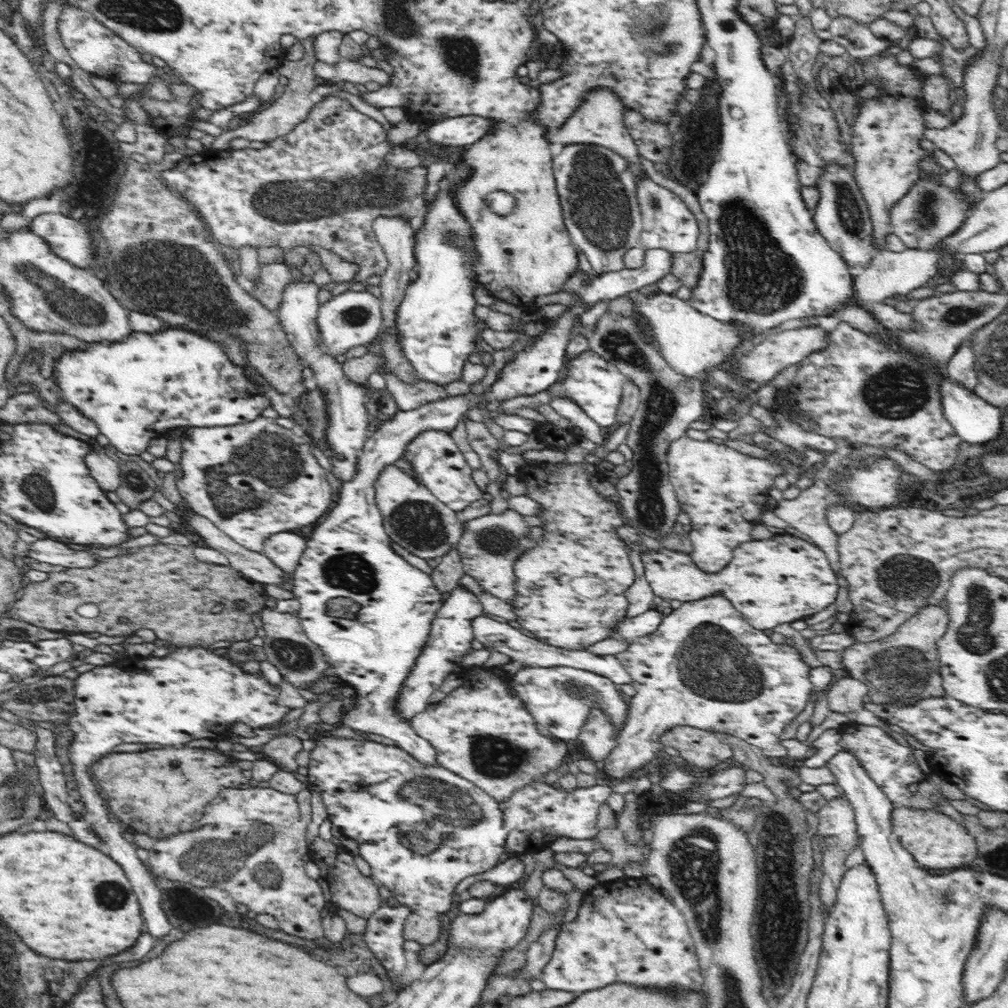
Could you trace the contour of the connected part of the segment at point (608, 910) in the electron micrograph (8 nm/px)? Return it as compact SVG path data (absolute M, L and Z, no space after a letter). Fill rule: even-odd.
M624 876L614 881L598 883L585 893L576 918L563 922L560 927L552 958L540 974L548 989L578 994L605 987L610 983L622 982L637 984L640 988L683 988L692 992L702 990L704 977L684 915L663 896L662 890L648 883L646 879Z

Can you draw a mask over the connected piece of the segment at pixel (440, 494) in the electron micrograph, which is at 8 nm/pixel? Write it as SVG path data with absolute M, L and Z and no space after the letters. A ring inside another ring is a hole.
M440 430L421 432L408 443L403 455L416 471L416 478L452 511L460 512L475 500L486 496L472 478L473 470L468 466L459 447L454 444L451 433Z

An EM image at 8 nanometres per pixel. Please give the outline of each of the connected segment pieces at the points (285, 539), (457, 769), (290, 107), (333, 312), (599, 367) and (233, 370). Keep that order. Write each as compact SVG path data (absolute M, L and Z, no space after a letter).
M284 531L264 540L262 553L284 571L286 579L292 580L304 548L306 548L306 537L298 536L292 531Z
M493 670L486 678L486 674L476 673L474 684L460 686L452 690L444 700L429 705L409 722L418 736L426 739L434 748L437 762L450 772L473 782L484 792L496 799L499 803L508 800L518 788L530 784L532 780L540 780L550 770L560 768L568 754L566 741L552 740L542 735L536 727L534 717L526 709L526 705L516 695L510 692L512 680L506 680L506 673Z
M315 37L302 39L301 43L305 50L305 55L301 60L290 61L285 58L282 65L276 70L279 76L285 76L289 80L289 84L284 86L282 95L270 104L268 110L255 113L253 118L248 121L244 126L236 129L226 128L223 134L216 136L212 144L215 150L229 150L229 143L234 138L246 138L248 141L256 142L272 142L276 138L286 136L297 124L306 120L310 114L311 108L315 105L317 98L312 95L312 90L320 82L318 76L314 72L313 66L318 61L316 60L316 53L314 53L314 40Z
M345 291L334 295L318 308L318 329L322 335L325 346L322 349L326 353L343 359L344 354L354 346L370 346L380 334L380 326L383 323L381 313L381 299L368 291Z
M590 348L582 352L580 356L568 358L566 366L566 378L559 380L548 388L549 393L554 397L568 398L584 410L593 422L596 422L603 429L613 428L616 424L616 412L622 400L624 383L627 381L626 376L614 366L614 364L602 358Z
M170 328L170 330L161 330L155 333L144 333L132 330L132 332L122 341L104 344L104 342L90 343L88 348L82 348L78 350L70 350L70 352L64 352L56 364L52 366L51 376L55 377L59 386L59 392L61 391L64 403L70 403L74 406L74 409L82 412L82 415L90 418L108 440L110 444L116 448L116 450L122 452L122 454L140 455L142 452L146 452L145 449L148 446L150 440L155 439L160 432L168 429L174 429L179 427L188 428L204 428L204 427L224 427L234 426L236 424L243 424L257 420L262 414L264 408L272 407L270 398L266 396L264 390L257 389L256 385L250 381L250 377L246 373L246 365L234 365L230 361L230 357L226 354L224 345L206 337L201 333L196 333L189 330L180 330L180 328Z

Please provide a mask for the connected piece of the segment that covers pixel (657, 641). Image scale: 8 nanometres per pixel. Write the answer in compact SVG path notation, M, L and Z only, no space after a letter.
M715 595L701 598L697 601L683 602L678 609L674 609L668 616L663 616L662 623L658 626L655 632L650 635L642 636L630 642L628 649L621 654L615 655L622 667L630 674L632 685L636 688L636 695L629 698L629 715L626 720L626 725L616 733L615 746L612 753L604 760L604 769L600 775L605 775L608 779L618 778L627 779L632 775L640 774L646 764L650 763L654 758L658 758L658 752L662 751L664 745L660 743L660 738L664 732L668 732L674 726L691 726L706 731L718 733L726 733L736 736L739 739L750 743L754 748L760 749L762 754L768 758L786 757L787 751L784 746L781 746L781 740L778 736L784 732L784 727L788 726L791 720L794 720L800 712L804 710L806 702L809 700L809 695L814 686L808 680L810 676L810 667L804 663L801 655L796 650L795 646L788 644L774 644L763 631L758 631L744 620L744 616L740 616L740 612L732 606L732 603L726 602L724 595Z

